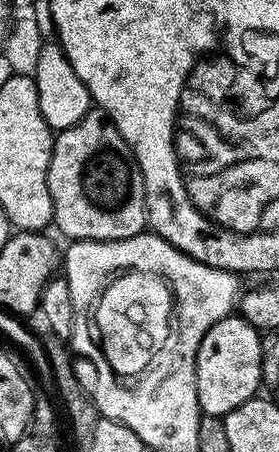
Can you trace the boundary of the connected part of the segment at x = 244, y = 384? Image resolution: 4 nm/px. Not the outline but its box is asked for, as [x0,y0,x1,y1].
[195,316,262,414]

